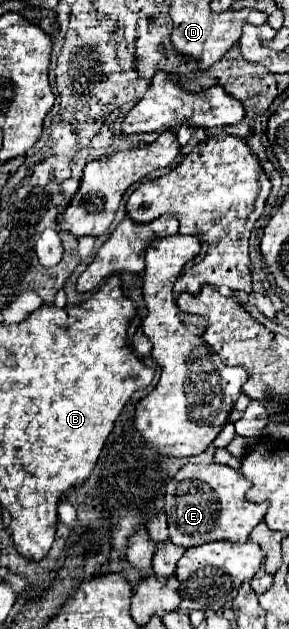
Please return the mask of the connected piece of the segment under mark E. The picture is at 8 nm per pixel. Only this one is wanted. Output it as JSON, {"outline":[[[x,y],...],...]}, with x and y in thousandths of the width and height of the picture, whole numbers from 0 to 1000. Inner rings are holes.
{"outline":[[[647,738],[606,763],[578,769],[571,817],[585,827],[585,855],[619,868],[696,868],[702,862],[792,859],[855,862],[862,846],[917,824],[924,801],[869,801],[848,795],[869,766],[813,744],[730,738]]]}

